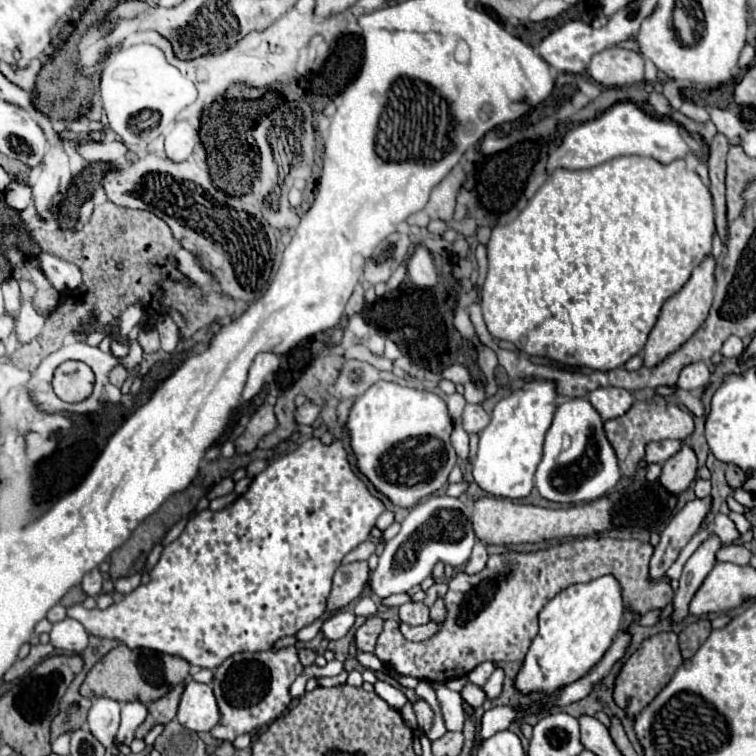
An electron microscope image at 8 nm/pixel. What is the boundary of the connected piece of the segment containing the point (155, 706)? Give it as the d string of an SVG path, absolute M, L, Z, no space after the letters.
M184 684L174 686L174 690L170 690L166 696L162 696L160 700L156 700L156 702L150 704L148 718L138 728L136 738L144 738L156 724L168 724L170 720L176 718L176 710L178 710L178 702L180 702L182 690L184 690Z

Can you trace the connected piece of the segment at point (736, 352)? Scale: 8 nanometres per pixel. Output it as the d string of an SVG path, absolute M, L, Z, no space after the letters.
M730 336L722 346L722 354L726 358L738 358L742 352L744 352L744 344L742 344L742 340L738 336Z

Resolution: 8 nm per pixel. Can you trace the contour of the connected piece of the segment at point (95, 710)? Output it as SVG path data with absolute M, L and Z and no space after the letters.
M96 698L88 714L88 728L104 748L112 746L118 732L118 724L120 724L120 702L112 698Z

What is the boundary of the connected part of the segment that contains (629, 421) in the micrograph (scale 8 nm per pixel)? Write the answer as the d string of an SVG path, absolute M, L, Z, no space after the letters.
M636 402L624 416L606 420L604 430L606 430L608 442L612 444L612 448L616 452L622 476L634 478L638 464L646 458L646 446L650 442L660 442L660 440L668 440L668 438L688 438L694 432L694 420L686 410L682 410L676 404L660 406L660 404Z

